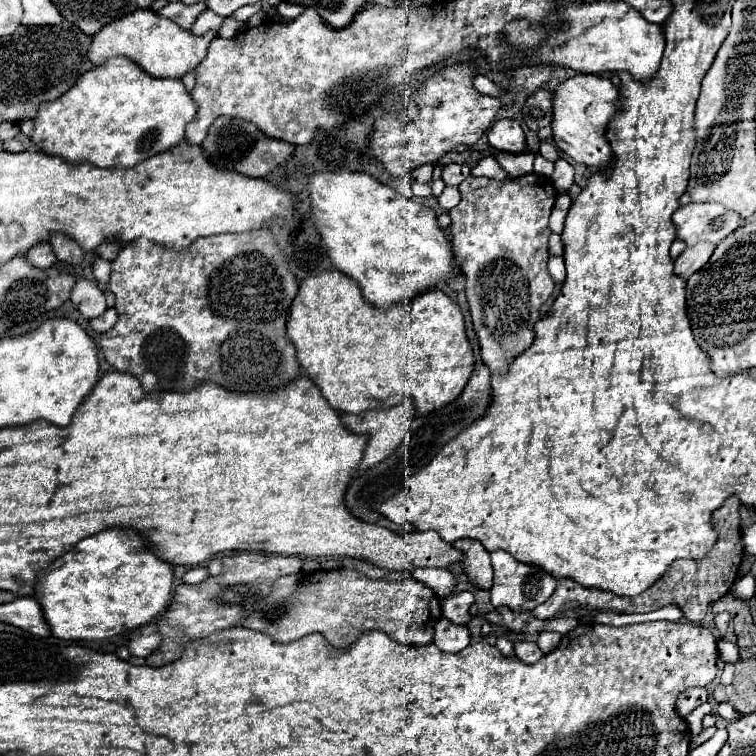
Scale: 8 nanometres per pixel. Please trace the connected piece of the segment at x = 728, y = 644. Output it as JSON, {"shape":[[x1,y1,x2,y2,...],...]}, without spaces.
{"shape":[[720,639,718,641,718,653,720,653,720,659,724,663,734,663,734,659,738,659,738,645,734,641]]}

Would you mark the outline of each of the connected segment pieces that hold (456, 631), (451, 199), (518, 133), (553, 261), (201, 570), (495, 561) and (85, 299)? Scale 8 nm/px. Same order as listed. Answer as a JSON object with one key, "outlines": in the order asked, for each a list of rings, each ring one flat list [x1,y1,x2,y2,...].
{"outlines":[[[442,617,436,625,434,625,434,645,440,651,446,653,456,653,460,649,464,649,470,643,470,631,464,625,452,625,452,621,448,621,446,617]],[[444,187,444,191,440,193,440,197,438,197,438,203,446,209,446,211,450,211,456,203,460,201,460,191,458,191,458,187]],[[500,119,492,125,488,131,488,141,496,151,508,151,508,153,524,153,526,147,526,135,516,119]],[[550,257,550,261,548,261,548,271,550,271,554,283,562,283,562,281,566,279,564,259,562,259,562,257]],[[192,567,190,571,184,573,182,581,187,584,198,584,205,581,209,577,209,572,206,567]],[[494,551,490,557,492,557,492,565,494,565,494,585,490,589,490,601,494,607,506,605,518,613,532,611,534,607,544,603,554,593,556,579,552,575,548,575,546,571,542,571,540,567,520,563,506,551]],[[78,281,72,289,72,297,70,301,78,307,78,311,86,317,100,317,106,311,106,301,104,301,104,293,100,291,100,287,94,281]]]}

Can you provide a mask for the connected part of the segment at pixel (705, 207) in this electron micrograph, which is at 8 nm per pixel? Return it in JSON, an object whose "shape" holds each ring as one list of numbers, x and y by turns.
{"shape":[[720,203,682,205,672,219,678,239,686,245,696,245,702,241,720,243,742,223,736,211,724,209]]}

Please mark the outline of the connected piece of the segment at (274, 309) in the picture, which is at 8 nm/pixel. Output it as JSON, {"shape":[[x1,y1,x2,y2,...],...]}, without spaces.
{"shape":[[258,229,258,231,248,231,248,233,224,233,224,235,214,235,214,237,202,237,188,251,174,253,170,249,164,249,148,239,136,239,132,243,126,243,118,257,112,261,112,275,108,289,116,295,116,311,118,311,118,323,106,331,100,339,100,349,106,357,106,361,122,373,134,375,144,391,192,391,194,387,202,383,216,383,228,391,236,393,252,393,252,391,268,391,270,387,282,387,302,375,302,367,296,359,296,349,286,337,286,317,290,311,290,305,298,293,298,281,294,277,292,283,292,271,288,267,288,261,284,253,280,251,278,243,274,241,270,229]]}

